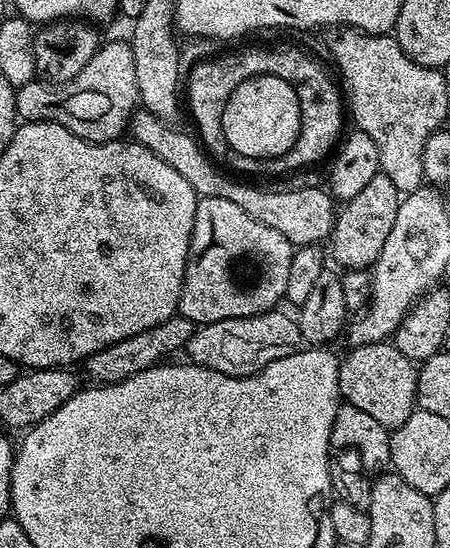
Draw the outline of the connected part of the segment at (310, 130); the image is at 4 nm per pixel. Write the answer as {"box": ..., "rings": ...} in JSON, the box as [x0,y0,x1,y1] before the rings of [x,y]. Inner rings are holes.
{"box":[184,47,344,177],"rings":[[[258,47],[246,55],[246,67],[242,64],[242,55],[230,51],[227,55],[218,55],[215,59],[206,59],[198,63],[184,79],[184,99],[190,102],[190,115],[194,118],[193,130],[203,147],[211,156],[225,156],[228,148],[222,132],[224,109],[228,97],[248,78],[248,72],[256,75],[275,75],[294,87],[298,102],[302,104],[302,128],[294,147],[281,159],[252,159],[246,161],[246,173],[253,175],[274,175],[282,177],[295,168],[305,169],[317,164],[317,159],[326,155],[330,146],[339,142],[342,131],[342,109],[344,113],[344,95],[339,84],[330,80],[330,75],[314,59],[309,59],[302,51],[294,47]]]}

